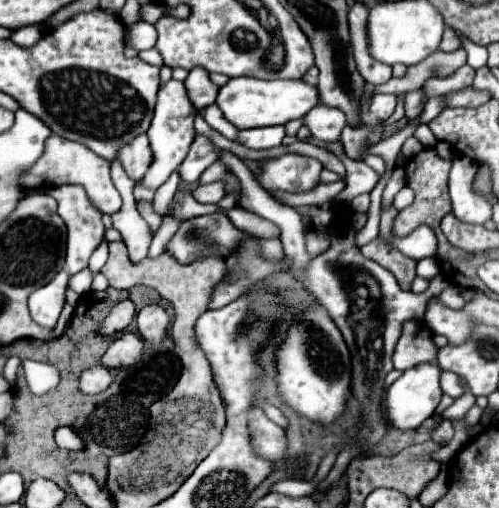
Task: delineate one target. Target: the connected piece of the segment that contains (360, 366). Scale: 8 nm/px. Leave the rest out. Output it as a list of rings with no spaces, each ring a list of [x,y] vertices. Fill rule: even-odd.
[[[351,225],[343,229],[345,231],[337,231],[331,235],[333,245],[327,249],[327,253],[315,257],[303,269],[303,277],[297,281],[303,289],[313,293],[321,301],[321,305],[329,311],[331,319],[337,323],[347,341],[353,363],[351,393],[355,399],[361,401],[365,411],[363,437],[377,443],[387,433],[387,423],[379,409],[383,399],[383,379],[393,369],[391,357],[401,337],[401,327],[409,319],[423,319],[427,301],[447,289],[449,281],[437,275],[431,279],[431,285],[425,293],[403,291],[391,271],[361,255],[355,243],[355,229]]]

